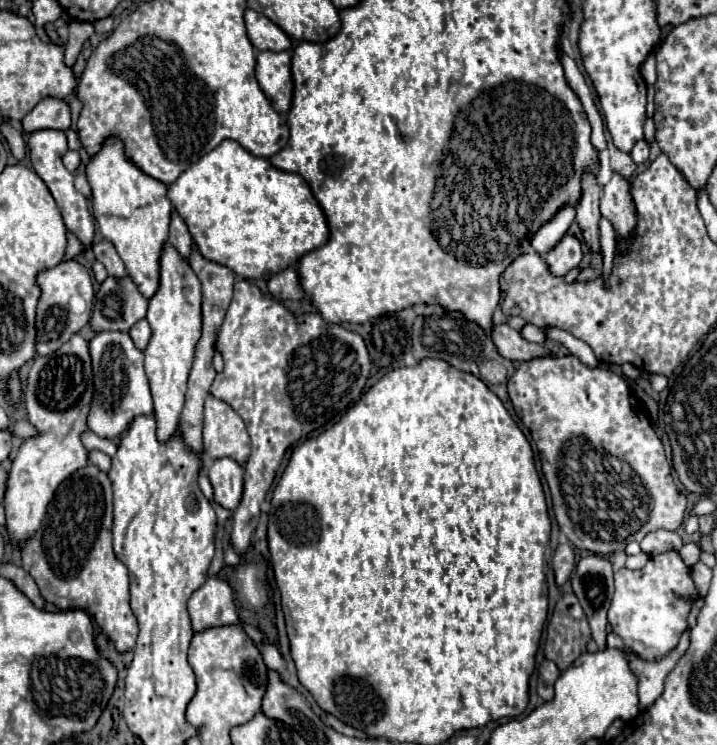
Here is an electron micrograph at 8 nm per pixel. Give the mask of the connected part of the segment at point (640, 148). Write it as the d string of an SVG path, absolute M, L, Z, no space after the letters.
M642 139L642 141L638 141L636 143L636 147L632 149L632 159L634 159L634 163L636 165L640 165L640 163L644 163L644 161L648 161L648 155L650 155L650 147L648 147L648 143Z

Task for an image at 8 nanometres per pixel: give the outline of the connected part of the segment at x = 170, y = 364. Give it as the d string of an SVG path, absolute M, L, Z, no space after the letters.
M172 245L164 247L160 259L160 289L150 299L146 321L152 327L150 343L144 351L146 355L146 377L150 383L150 393L154 399L154 417L156 417L156 437L166 443L176 435L180 411L184 407L186 381L192 369L196 343L202 335L202 291L200 281L188 261L184 261Z

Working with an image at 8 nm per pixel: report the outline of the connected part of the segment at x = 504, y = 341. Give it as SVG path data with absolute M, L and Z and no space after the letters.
M506 323L494 325L490 337L492 337L498 353L502 357L510 359L510 361L520 361L522 363L522 361L546 355L546 351L544 351L542 345L526 341L518 331L514 331L512 327L508 327Z

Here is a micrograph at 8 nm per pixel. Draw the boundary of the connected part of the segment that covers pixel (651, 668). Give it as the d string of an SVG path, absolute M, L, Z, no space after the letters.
M687 629L682 633L676 649L658 663L642 663L640 659L632 661L632 673L638 679L640 709L650 707L662 695L664 679L666 679L668 671L672 671L672 667L678 663L678 659L686 653L690 644L689 637L690 629Z

